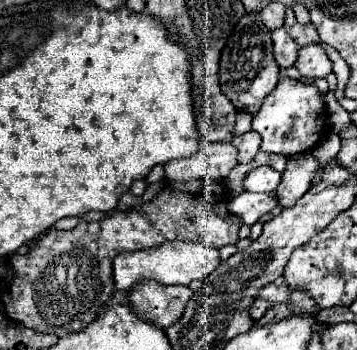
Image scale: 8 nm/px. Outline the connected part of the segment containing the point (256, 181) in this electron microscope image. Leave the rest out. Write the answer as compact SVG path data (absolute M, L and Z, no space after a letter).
M259 166L243 178L243 186L249 192L273 192L279 186L281 174L271 166Z

